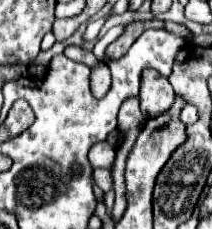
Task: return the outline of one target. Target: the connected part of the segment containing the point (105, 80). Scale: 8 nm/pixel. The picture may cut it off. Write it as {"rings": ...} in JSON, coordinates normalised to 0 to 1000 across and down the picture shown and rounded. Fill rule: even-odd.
{"rings":[[[462,275],[453,293],[425,301],[425,380],[434,380],[434,415],[443,424],[491,424],[519,389],[519,301],[500,275]]]}

